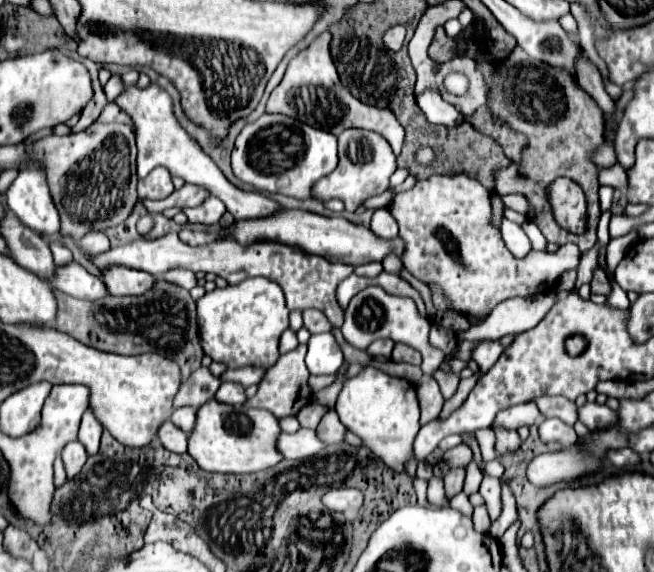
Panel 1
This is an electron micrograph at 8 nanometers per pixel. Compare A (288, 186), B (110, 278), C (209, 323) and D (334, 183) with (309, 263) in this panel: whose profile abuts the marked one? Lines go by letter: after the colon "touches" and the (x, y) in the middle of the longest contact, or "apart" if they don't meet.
A: apart
B: touches (130, 268)
C: touches (269, 280)
D: apart

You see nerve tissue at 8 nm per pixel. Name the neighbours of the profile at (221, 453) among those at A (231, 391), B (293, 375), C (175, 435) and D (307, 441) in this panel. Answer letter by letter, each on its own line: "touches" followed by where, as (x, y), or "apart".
A: touches (227, 403)
B: touches (262, 408)
C: touches (187, 442)
D: touches (276, 446)

